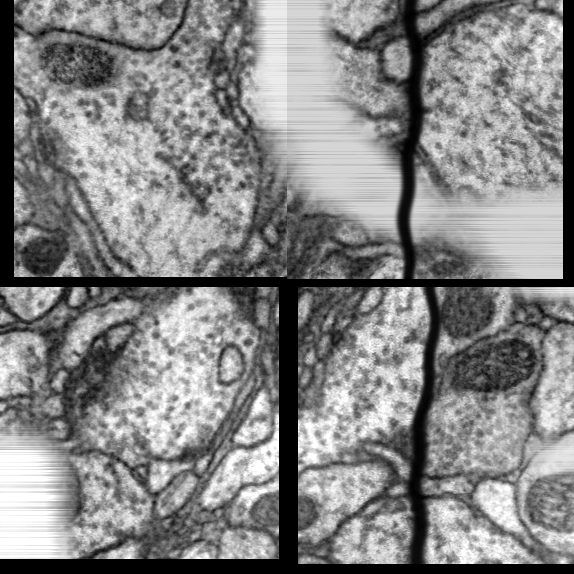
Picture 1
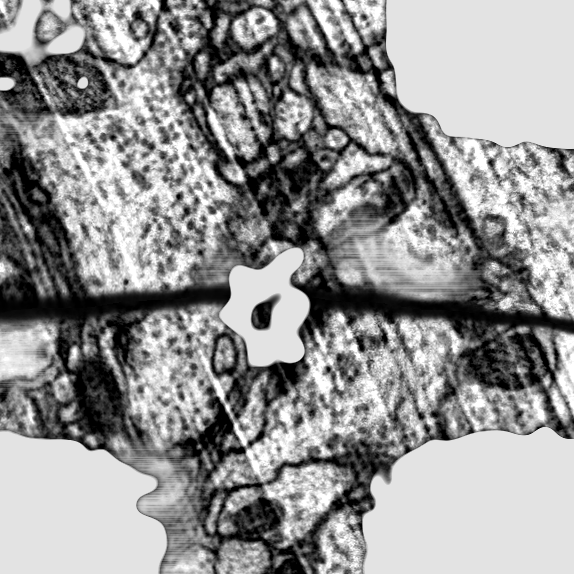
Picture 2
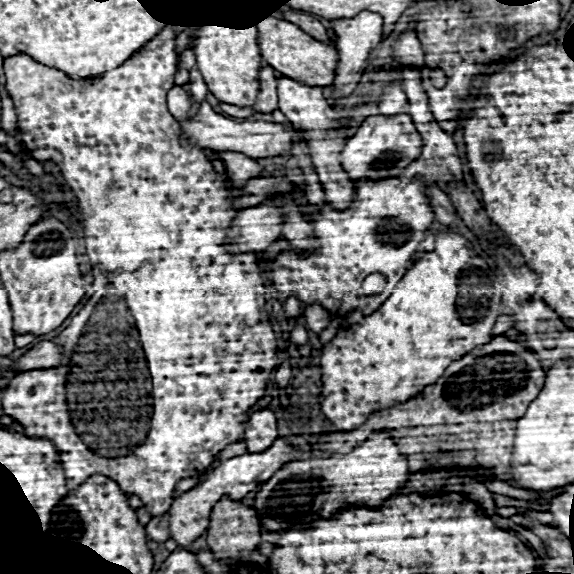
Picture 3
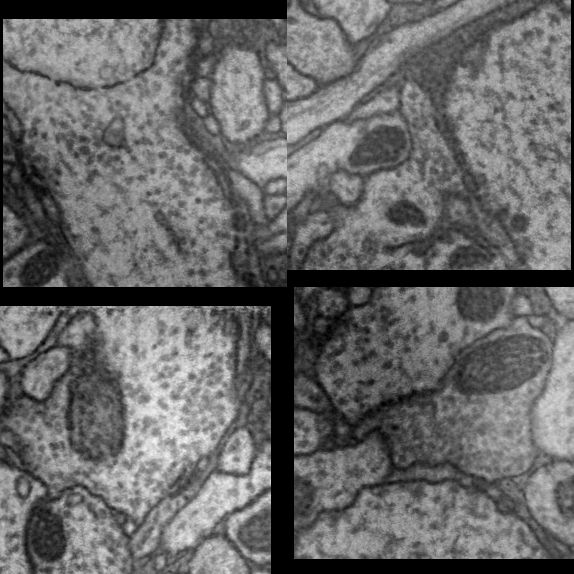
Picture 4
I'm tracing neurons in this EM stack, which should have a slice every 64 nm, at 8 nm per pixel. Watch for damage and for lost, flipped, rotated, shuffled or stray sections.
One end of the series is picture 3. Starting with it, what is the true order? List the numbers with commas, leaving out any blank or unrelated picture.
3, 4, 1, 2

